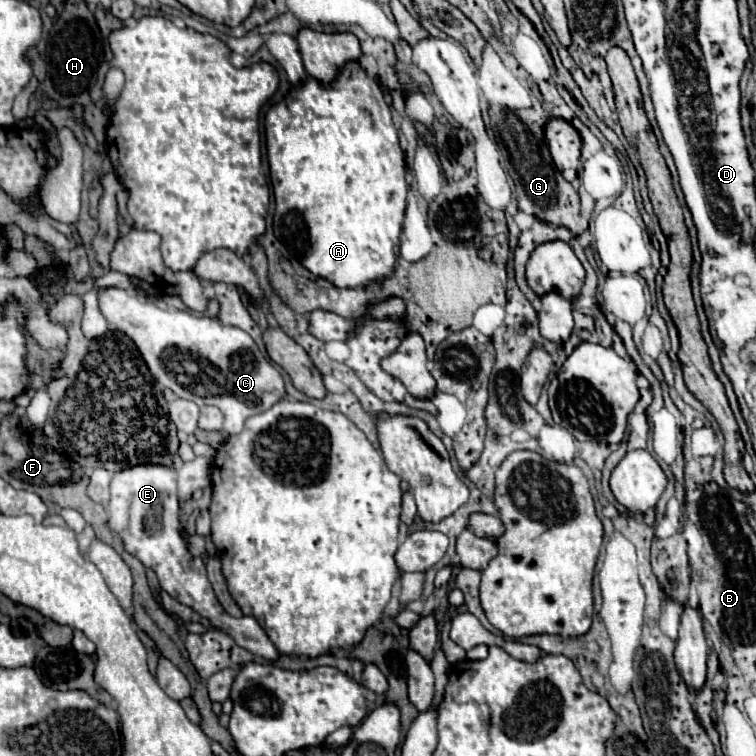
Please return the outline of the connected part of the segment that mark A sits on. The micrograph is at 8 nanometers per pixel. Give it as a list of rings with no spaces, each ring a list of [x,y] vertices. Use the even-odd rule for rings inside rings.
[[[348,62],[338,74],[338,78],[332,80],[330,84],[322,84],[314,78],[308,78],[306,82],[290,90],[290,94],[280,104],[270,108],[266,114],[266,148],[268,148],[268,164],[270,164],[270,182],[272,182],[274,200],[276,200],[274,234],[290,250],[290,254],[298,258],[298,262],[304,268],[308,268],[314,276],[320,276],[338,288],[360,288],[370,282],[380,282],[388,278],[398,260],[400,232],[402,232],[404,210],[406,210],[406,194],[408,194],[406,164],[404,164],[404,152],[398,142],[398,130],[392,122],[390,106],[386,104],[380,86],[366,76],[364,68],[358,62]]]

